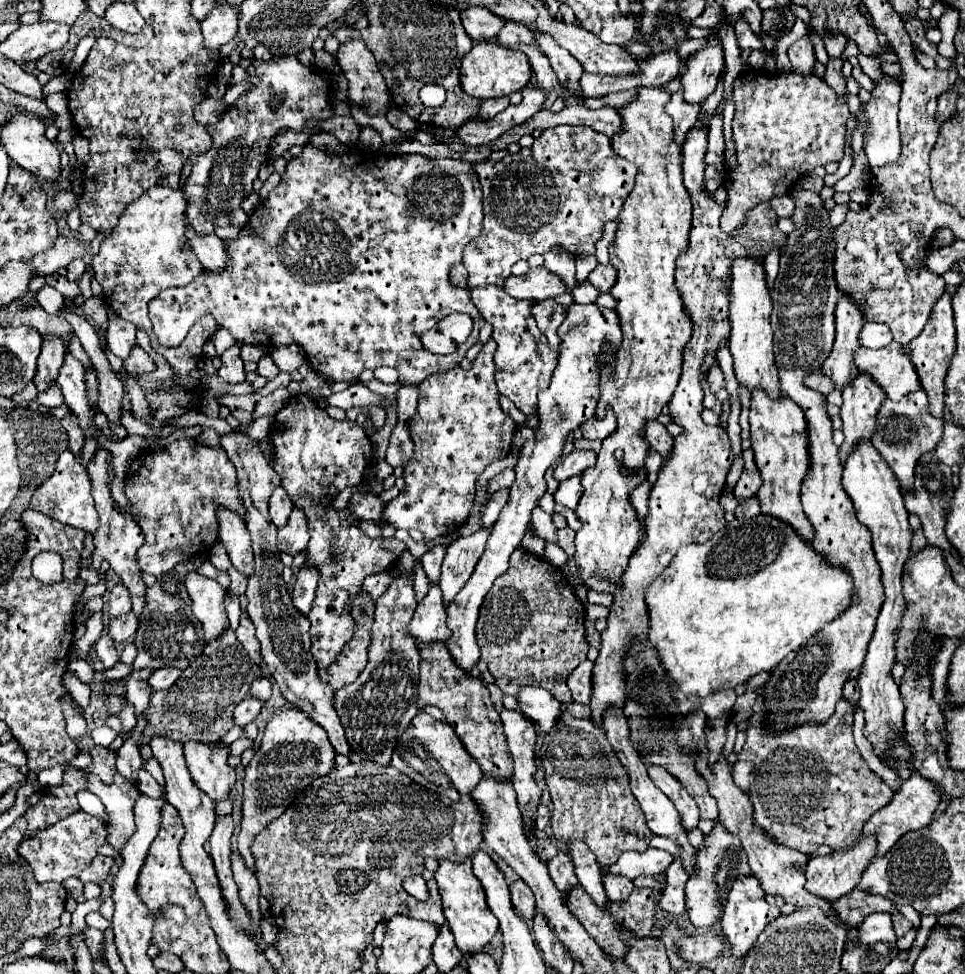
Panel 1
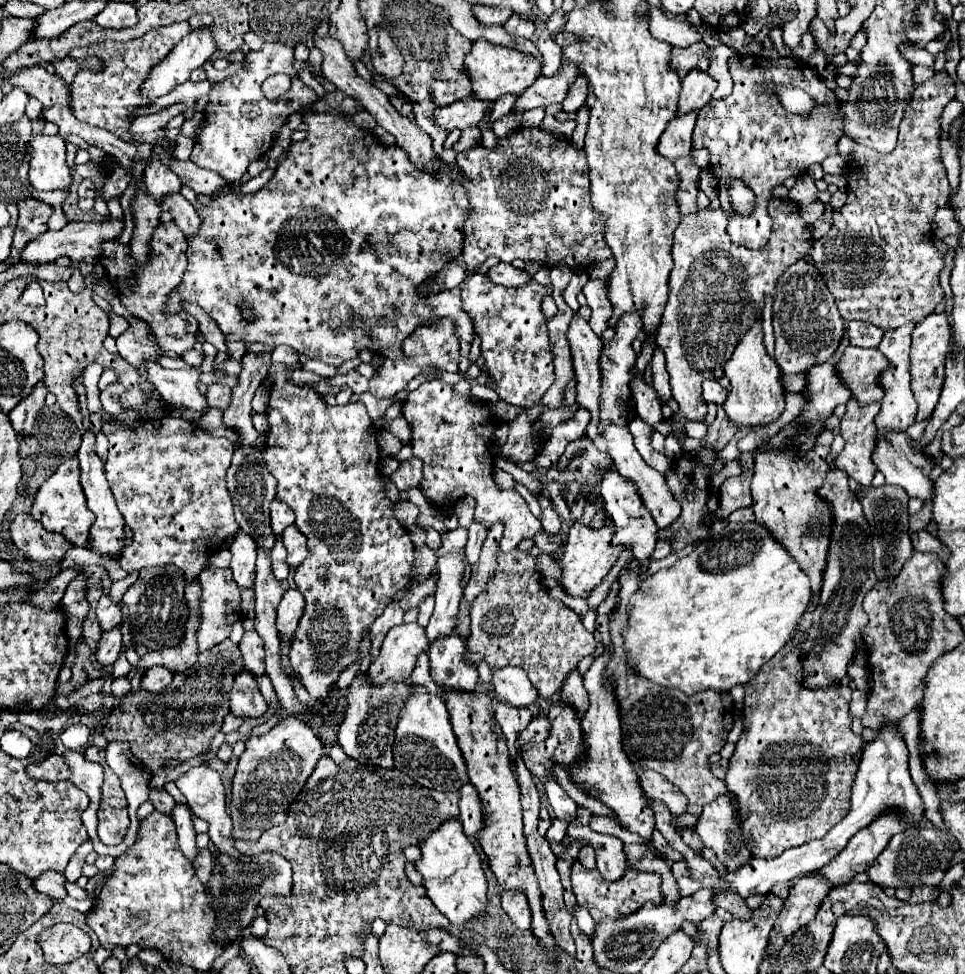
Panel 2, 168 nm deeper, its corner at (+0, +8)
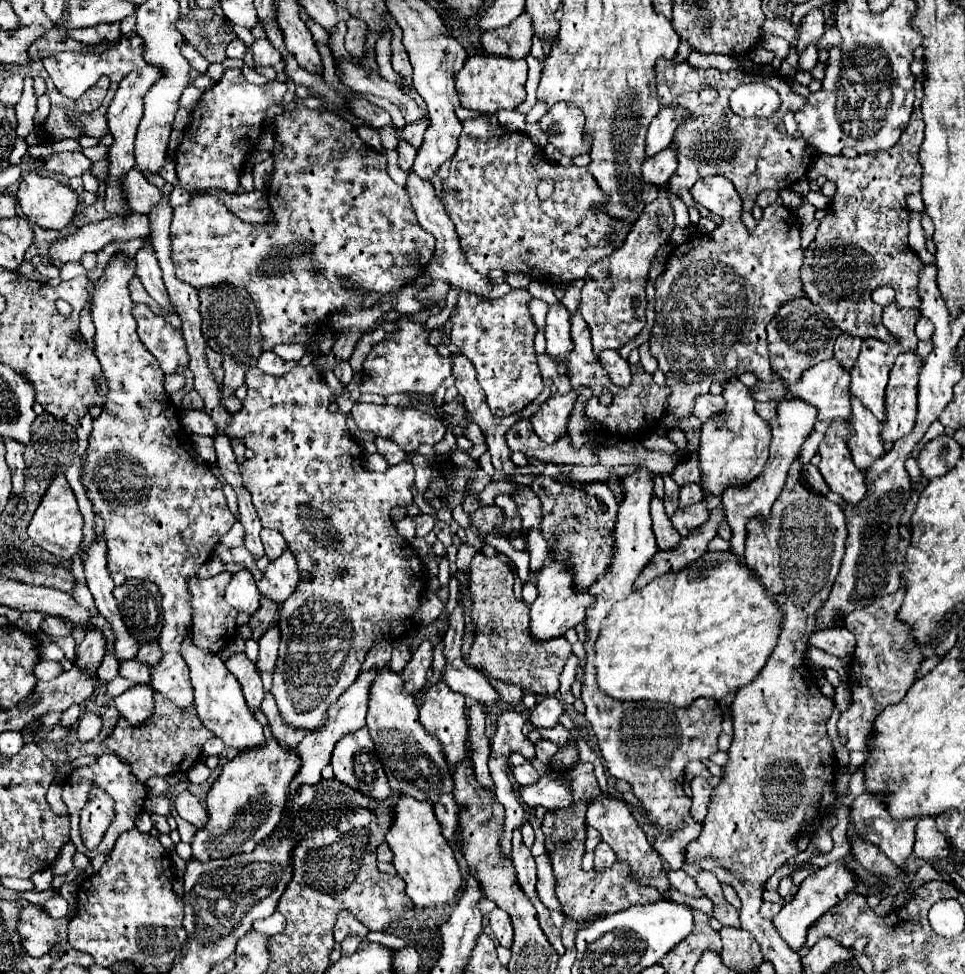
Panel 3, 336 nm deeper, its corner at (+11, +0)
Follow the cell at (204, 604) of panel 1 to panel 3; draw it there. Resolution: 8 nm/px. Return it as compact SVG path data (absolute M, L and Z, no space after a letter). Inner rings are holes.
M221 572L213 578L201 580L197 576L193 576L189 580L189 592L191 592L191 608L193 608L193 640L197 642L197 646L207 648L211 652L219 652L223 646L227 646L233 636L235 636L235 618L237 618L237 610L233 610L233 606L229 606L223 598L225 594L225 586L231 580L231 572Z

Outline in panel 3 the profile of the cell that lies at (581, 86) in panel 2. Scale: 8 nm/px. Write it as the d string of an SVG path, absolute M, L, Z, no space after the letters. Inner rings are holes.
M557 102L539 122L549 142L567 158L587 154L591 140L585 132L585 116L571 102Z

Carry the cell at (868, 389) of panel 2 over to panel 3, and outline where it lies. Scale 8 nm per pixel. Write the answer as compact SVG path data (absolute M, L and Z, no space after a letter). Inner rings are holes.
M831 358L825 362L819 362L817 366L805 370L805 374L801 374L801 380L795 384L787 384L785 382L785 398L795 398L795 400L803 400L811 406L817 408L817 422L831 422L831 420L847 420L851 414L851 404L849 404L849 372L845 368L841 368L841 364Z

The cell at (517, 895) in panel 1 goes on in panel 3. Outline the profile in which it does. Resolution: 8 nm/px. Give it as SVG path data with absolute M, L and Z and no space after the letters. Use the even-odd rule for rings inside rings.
M495 908L489 914L489 926L491 926L497 942L503 948L511 948L511 944L513 944L513 926L509 922L509 914L505 914L501 908Z

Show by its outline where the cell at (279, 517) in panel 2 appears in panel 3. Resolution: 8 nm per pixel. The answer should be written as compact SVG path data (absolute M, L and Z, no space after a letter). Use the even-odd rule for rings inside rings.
M261 530L261 540L265 546L265 556L273 562L277 560L285 550L287 550L287 542L285 538L281 538L281 534L277 534L275 530Z

